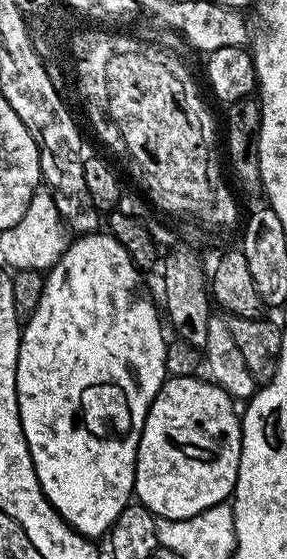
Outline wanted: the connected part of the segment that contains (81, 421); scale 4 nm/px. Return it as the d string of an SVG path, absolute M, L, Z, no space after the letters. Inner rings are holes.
M107 231L85 233L77 236L75 240L65 249L58 263L47 270L42 287L42 299L38 299L38 307L34 315L23 322L16 364L16 394L22 431L26 435L34 471L38 475L38 483L46 499L55 507L58 515L69 527L84 537L97 539L96 537L100 536L103 538L111 530L118 515L122 515L122 511L133 500L136 487L136 452L144 430L148 408L152 406L152 400L156 398L166 380L164 364L167 357L167 344L166 338L164 339L165 326L162 324L158 309L158 314L156 314L155 307L146 298L136 294L140 289L142 273L130 259L126 247L122 247L122 243L118 243L118 239L114 239Z

